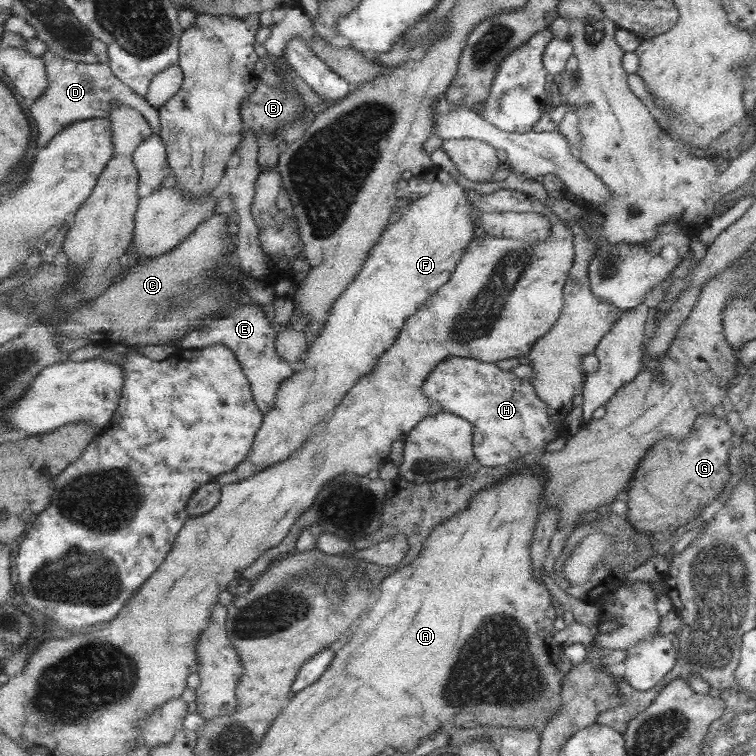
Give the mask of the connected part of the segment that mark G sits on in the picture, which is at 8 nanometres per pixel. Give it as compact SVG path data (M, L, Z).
M713 414L701 415L693 421L689 434L683 440L671 436L661 438L645 453L639 461L635 473L629 479L627 490L622 497L626 504L626 519L641 533L650 533L656 542L667 540L671 534L691 522L698 516L699 510L720 494L731 476L727 468L727 454L732 445L732 432L725 419L716 418Z

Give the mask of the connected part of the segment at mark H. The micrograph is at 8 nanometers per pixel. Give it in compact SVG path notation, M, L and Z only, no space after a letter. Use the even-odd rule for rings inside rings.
M447 357L427 378L423 390L431 403L475 425L474 449L483 467L512 466L541 452L560 435L555 422L550 420L546 404L535 394L531 380L517 378L513 372L505 372L493 363Z

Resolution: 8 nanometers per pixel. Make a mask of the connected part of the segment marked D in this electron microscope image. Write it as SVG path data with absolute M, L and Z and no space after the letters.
M46 52L41 56L46 61L50 85L30 107L38 126L38 146L45 148L66 126L90 118L110 118L115 105L124 104L138 110L149 122L155 135L161 135L162 122L159 109L146 97L137 94L130 86L115 76L106 63L83 63L63 58L60 54Z

